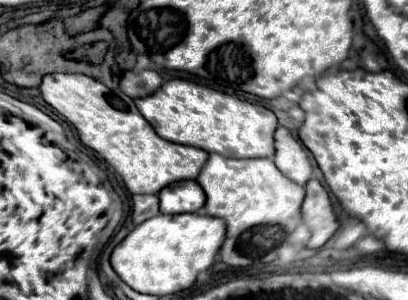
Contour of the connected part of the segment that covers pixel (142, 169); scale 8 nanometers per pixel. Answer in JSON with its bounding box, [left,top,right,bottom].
[39,74,209,194]

